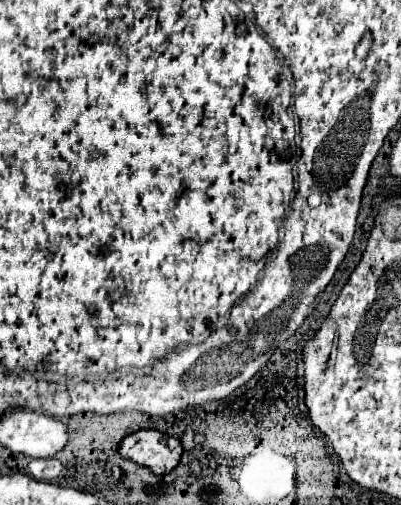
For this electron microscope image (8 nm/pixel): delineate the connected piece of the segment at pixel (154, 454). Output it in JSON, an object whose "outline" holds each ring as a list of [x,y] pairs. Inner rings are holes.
{"outline":[[[139,430],[123,438],[119,454],[133,460],[153,474],[171,472],[181,458],[181,444],[177,438],[161,434],[157,430]]]}

